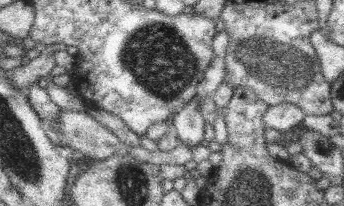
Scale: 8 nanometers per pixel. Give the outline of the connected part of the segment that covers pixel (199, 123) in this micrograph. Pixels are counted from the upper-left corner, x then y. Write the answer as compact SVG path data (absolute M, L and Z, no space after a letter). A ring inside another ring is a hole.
M195 96L185 106L176 111L173 117L173 128L180 144L197 146L204 139L206 122L200 111L200 99Z

